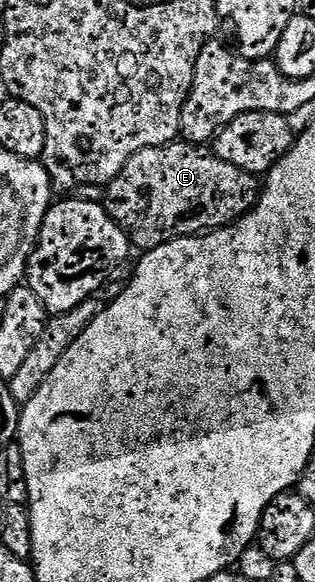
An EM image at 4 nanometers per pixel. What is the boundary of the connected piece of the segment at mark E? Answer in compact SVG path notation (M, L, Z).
M187 142L132 153L106 187L104 207L115 224L132 234L172 228L191 216L196 216L200 224L208 224L204 226L220 226L227 220L235 222L255 207L262 191L261 181L253 173L230 166L230 162L222 162L211 151Z

